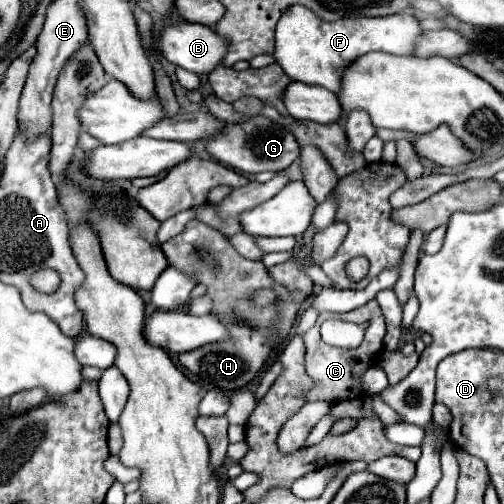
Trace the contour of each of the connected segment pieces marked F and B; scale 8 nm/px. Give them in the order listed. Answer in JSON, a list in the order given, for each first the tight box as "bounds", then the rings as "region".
[{"bounds":[274,6,422,92],"region":[[[290,6],[286,14],[282,14],[276,26],[274,60],[292,80],[304,84],[318,84],[332,92],[338,92],[342,70],[354,58],[374,50],[412,56],[420,32],[422,30],[418,26],[418,20],[408,12],[398,12],[380,18],[346,18],[346,20],[326,22],[304,6]]]},{"bounds":[156,22,226,74],"region":[[[178,22],[178,24],[168,24],[160,30],[158,34],[158,44],[156,50],[174,66],[180,66],[184,70],[196,72],[196,74],[208,74],[212,72],[220,60],[226,54],[226,44],[224,40],[208,26],[204,24],[190,24],[190,22]]]}]

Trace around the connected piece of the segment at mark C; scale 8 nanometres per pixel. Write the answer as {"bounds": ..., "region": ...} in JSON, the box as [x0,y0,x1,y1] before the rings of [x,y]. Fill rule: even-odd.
{"bounds":[302,300,386,404],"region":[[[370,300],[368,304],[350,310],[346,314],[334,314],[334,312],[322,312],[314,324],[314,328],[310,328],[302,338],[304,338],[304,346],[306,346],[306,374],[316,382],[318,390],[308,392],[310,400],[324,400],[328,404],[338,404],[338,402],[346,402],[346,400],[358,400],[362,398],[362,376],[364,372],[374,366],[384,350],[384,336],[386,336],[386,322],[382,316],[382,308],[378,308],[376,300]],[[328,318],[338,318],[338,320],[346,320],[346,322],[354,322],[354,324],[364,324],[370,322],[370,326],[366,328],[366,336],[364,342],[360,344],[360,348],[354,350],[340,350],[340,348],[332,348],[328,344],[322,342],[320,338],[320,324]]]}

